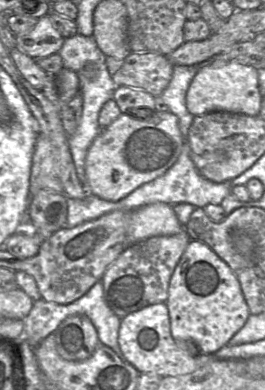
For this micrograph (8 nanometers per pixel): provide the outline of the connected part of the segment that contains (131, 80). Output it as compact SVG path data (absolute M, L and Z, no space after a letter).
M131 52L112 80L116 86L143 90L153 97L159 97L170 83L173 69L174 65L164 55Z

